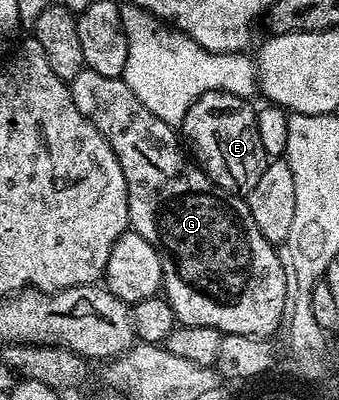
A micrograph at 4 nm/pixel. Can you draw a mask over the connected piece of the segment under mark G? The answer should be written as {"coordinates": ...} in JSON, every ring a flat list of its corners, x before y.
{"coordinates":[[83,67,80,75,76,75,76,79,69,82,69,86,76,107,80,107,80,115,87,117,100,131,100,135,104,135,104,139,110,144,116,159,120,163,120,171,124,171,124,183,128,187,130,229,144,239,148,239,148,243,152,243,152,247,156,247,156,251,162,257,161,292,164,294,167,303,171,305,175,322,183,325,195,325,196,327,212,327,213,329,219,329,223,335,227,333,248,335,249,337,270,337,274,335,274,332,278,329,278,324,281,321,283,324,284,314,288,309,288,269,280,256,279,250,271,245,268,239,264,239,264,235,260,235,260,227,256,227,256,219,252,219,252,211,247,207,245,200,237,193,229,193,226,189,221,189,201,167,195,164,188,156,175,126,164,123,164,119,156,119,156,115,152,115,152,111,148,111,148,107,144,107,144,103,140,103,140,99,136,99,136,95,132,95,132,87,128,87,128,83,123,81,121,77,99,75,98,72]]}

